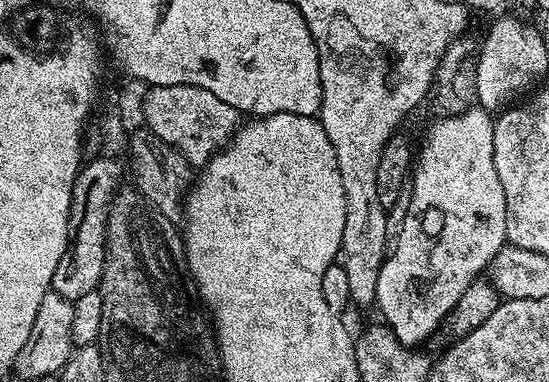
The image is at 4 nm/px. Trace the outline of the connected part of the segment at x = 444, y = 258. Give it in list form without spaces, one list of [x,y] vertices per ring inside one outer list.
[[[471,108],[462,114],[455,116],[444,116],[441,122],[436,122],[432,126],[432,131],[428,134],[428,139],[424,142],[424,147],[419,147],[418,157],[414,162],[414,173],[410,178],[410,190],[412,195],[408,198],[408,211],[404,214],[404,223],[400,226],[400,231],[394,234],[394,253],[400,258],[400,335],[398,340],[404,346],[413,348],[419,347],[420,342],[424,342],[436,329],[441,329],[442,323],[447,319],[448,314],[458,304],[462,292],[470,288],[473,282],[477,281],[487,271],[489,264],[506,244],[506,198],[503,195],[502,183],[498,180],[498,173],[494,166],[494,126],[493,119],[489,111],[483,108]]]

